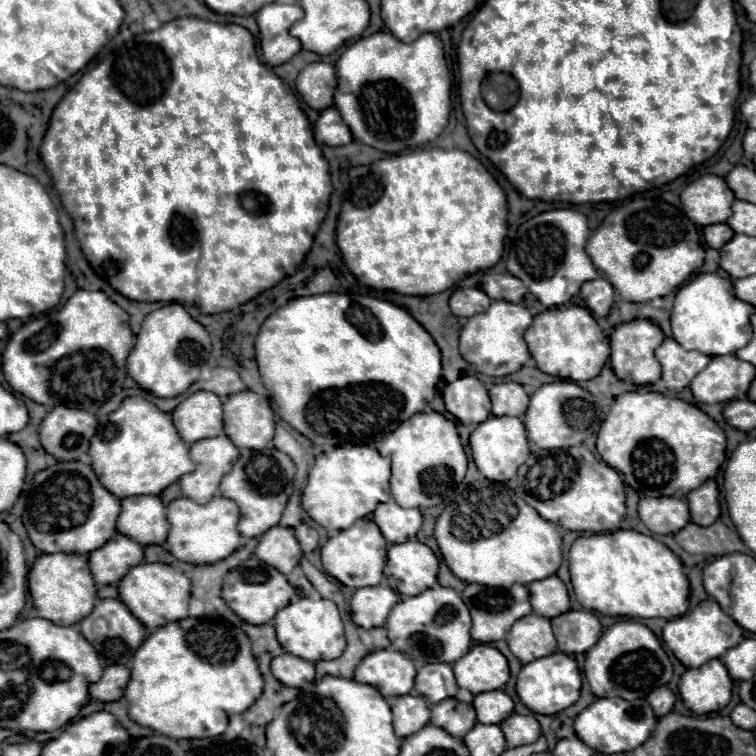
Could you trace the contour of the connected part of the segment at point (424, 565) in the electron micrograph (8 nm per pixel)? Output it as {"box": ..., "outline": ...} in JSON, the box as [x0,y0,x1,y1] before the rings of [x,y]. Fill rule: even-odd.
{"box":[386,539,438,595],"outline":[[[410,539],[400,545],[390,545],[388,547],[388,565],[386,565],[386,579],[392,581],[392,587],[400,595],[420,595],[420,591],[426,591],[428,587],[436,585],[436,575],[438,575],[438,559],[432,553],[432,549],[418,539]]]}

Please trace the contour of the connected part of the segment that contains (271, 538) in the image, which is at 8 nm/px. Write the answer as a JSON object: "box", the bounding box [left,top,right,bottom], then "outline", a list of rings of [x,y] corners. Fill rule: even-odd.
{"box":[254,525,302,575],"outline":[[[276,525],[260,537],[254,555],[260,561],[276,567],[280,573],[288,575],[302,559],[302,549],[292,527]]]}

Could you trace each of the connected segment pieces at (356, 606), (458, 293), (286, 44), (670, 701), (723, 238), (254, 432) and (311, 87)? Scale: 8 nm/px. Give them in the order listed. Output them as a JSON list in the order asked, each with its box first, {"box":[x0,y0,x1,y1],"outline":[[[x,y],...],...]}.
[{"box":[350,585,400,629],"outline":[[[388,585],[362,587],[354,593],[350,601],[352,621],[364,629],[384,627],[388,613],[400,601],[400,595],[392,591]]]},{"box":[450,289,492,317],"outline":[[[456,289],[450,297],[450,309],[456,317],[472,317],[480,311],[484,311],[484,307],[488,307],[492,301],[490,297],[482,291],[482,289]]]},{"box":[256,3,304,67],"outline":[[[270,3],[264,5],[256,13],[256,21],[260,27],[260,47],[262,47],[262,61],[270,67],[282,65],[292,59],[302,47],[300,41],[290,37],[290,27],[294,21],[302,19],[304,11],[298,5],[284,5],[284,3]]]},{"box":[648,685,676,717],"outline":[[[668,685],[658,687],[656,691],[652,691],[648,695],[648,703],[652,703],[652,709],[656,711],[658,717],[664,717],[666,713],[670,713],[674,707],[674,701],[676,701],[676,697]]]},{"box":[704,223,734,249],"outline":[[[716,223],[716,225],[704,227],[704,239],[712,249],[720,249],[732,237],[734,237],[734,231],[726,223]]]},{"box":[224,391,274,449],"outline":[[[254,391],[230,395],[224,403],[224,431],[240,449],[264,449],[274,437],[274,413],[270,401]]]},{"box":[296,61,336,111],"outline":[[[322,61],[306,65],[296,79],[296,89],[302,95],[302,99],[316,111],[332,107],[336,91],[334,65]]]}]

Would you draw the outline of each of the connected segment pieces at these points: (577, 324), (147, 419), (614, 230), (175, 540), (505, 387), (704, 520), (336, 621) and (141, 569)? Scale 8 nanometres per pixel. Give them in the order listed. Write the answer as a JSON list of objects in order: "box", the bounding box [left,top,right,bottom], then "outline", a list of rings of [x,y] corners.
[{"box":[524,307,610,381],"outline":[[[554,307],[536,315],[528,331],[524,333],[528,349],[536,361],[536,367],[542,373],[570,379],[570,381],[588,381],[600,375],[602,367],[610,357],[608,337],[592,317],[586,307]]]},{"box":[90,397,196,499],"outline":[[[126,397],[122,405],[114,413],[110,413],[108,419],[116,425],[118,433],[112,439],[94,437],[90,447],[90,457],[92,457],[92,469],[96,471],[100,483],[108,491],[112,491],[112,495],[116,495],[118,499],[132,497],[132,495],[160,495],[168,485],[176,483],[182,475],[192,473],[196,469],[196,465],[188,455],[188,445],[180,439],[170,413],[160,411],[154,403],[142,397]]]},{"box":[586,197,704,303],"outline":[[[636,197],[602,221],[586,245],[594,267],[612,283],[614,291],[632,303],[652,301],[674,293],[694,269],[704,263],[704,249],[696,225],[670,203]]]},{"box":[168,497,242,565],"outline":[[[188,497],[174,499],[168,505],[168,549],[170,553],[184,563],[190,565],[210,565],[230,557],[242,541],[238,531],[240,523],[240,507],[228,497],[214,497],[206,505],[200,505]]]},{"box":[490,381,530,417],"outline":[[[514,381],[494,385],[490,389],[490,399],[492,399],[492,415],[522,417],[530,403],[528,391]]]},{"box":[688,479,720,527],"outline":[[[708,479],[702,487],[688,493],[688,505],[692,513],[692,521],[696,525],[708,527],[712,525],[720,515],[720,491],[714,479]]]},{"box":[274,597,346,663],"outline":[[[300,597],[298,601],[290,603],[288,607],[284,607],[284,611],[276,613],[274,627],[276,627],[276,637],[286,653],[292,653],[312,663],[322,659],[336,659],[346,647],[344,627],[338,607],[334,601],[322,597]]]},{"box":[118,563,190,629],"outline":[[[140,563],[124,575],[124,579],[118,585],[120,599],[126,603],[126,607],[148,627],[156,629],[172,621],[180,621],[188,617],[188,601],[190,601],[190,579],[176,571],[172,565],[164,563]]]}]

